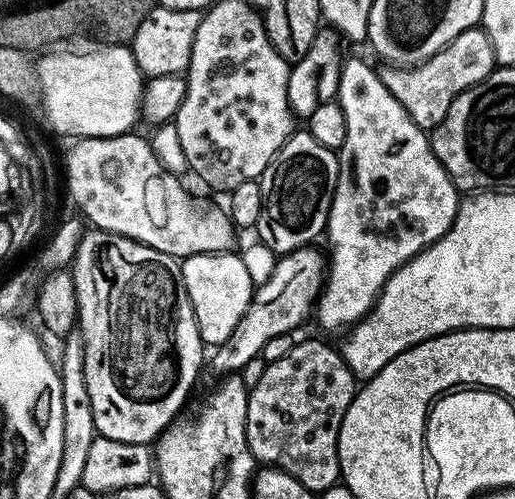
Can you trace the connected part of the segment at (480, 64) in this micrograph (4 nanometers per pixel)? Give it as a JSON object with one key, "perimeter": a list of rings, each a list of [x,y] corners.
{"perimeter":[[[472,28],[461,32],[448,46],[441,48],[429,60],[418,62],[415,66],[388,66],[379,70],[379,79],[393,92],[393,100],[409,112],[413,124],[425,132],[430,132],[445,120],[449,104],[461,92],[476,86],[485,80],[497,68],[493,44],[487,33],[481,28]]]}

